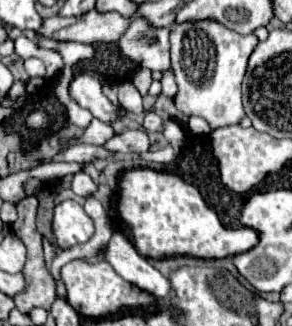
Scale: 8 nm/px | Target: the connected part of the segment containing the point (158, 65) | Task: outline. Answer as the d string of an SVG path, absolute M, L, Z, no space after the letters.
M134 20L128 32L118 40L120 50L136 64L150 70L170 70L168 28L152 28L146 20Z

